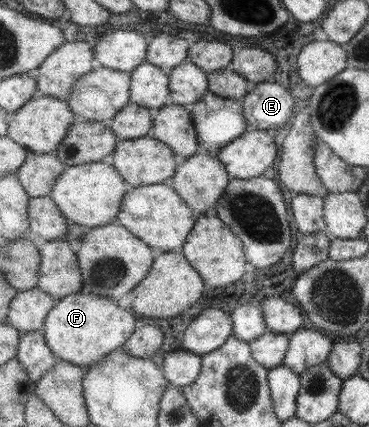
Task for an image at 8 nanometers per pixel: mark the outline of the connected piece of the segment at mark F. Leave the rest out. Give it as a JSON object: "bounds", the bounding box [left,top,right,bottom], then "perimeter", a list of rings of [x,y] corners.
{"bounds":[44,290,137,367],"perimeter":[[[88,290],[71,294],[57,301],[44,325],[45,339],[56,357],[83,367],[101,363],[114,351],[122,350],[135,333],[137,314],[124,310],[110,297]]]}

